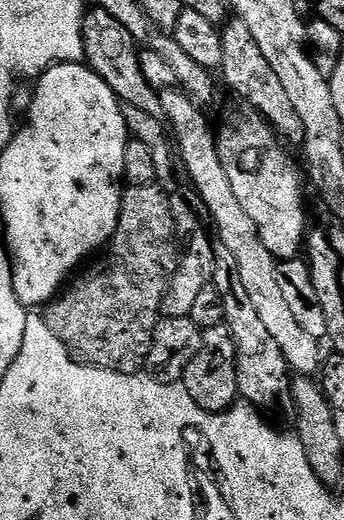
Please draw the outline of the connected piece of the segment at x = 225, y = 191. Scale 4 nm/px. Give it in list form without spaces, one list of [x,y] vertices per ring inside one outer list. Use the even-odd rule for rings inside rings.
[[[183,90],[161,91],[160,100],[164,119],[170,124],[170,131],[178,148],[179,162],[183,170],[184,167],[188,170],[188,175],[192,178],[192,183],[196,186],[205,209],[212,214],[212,219],[216,222],[216,231],[220,234],[219,242],[226,249],[230,249],[230,253],[234,253],[234,261],[238,261],[238,270],[242,272],[246,293],[250,296],[259,319],[266,324],[266,329],[274,336],[278,349],[282,349],[282,357],[286,357],[289,368],[297,376],[319,376],[322,371],[320,343],[300,324],[300,319],[296,316],[296,311],[292,308],[283,285],[280,284],[280,271],[276,268],[279,267],[278,261],[266,249],[266,245],[262,245],[262,237],[254,221],[250,221],[238,197],[234,197],[234,189],[230,189],[230,177],[227,176],[226,169],[223,168],[222,161],[219,159],[214,129],[211,129],[207,119],[200,112],[203,110]]]

